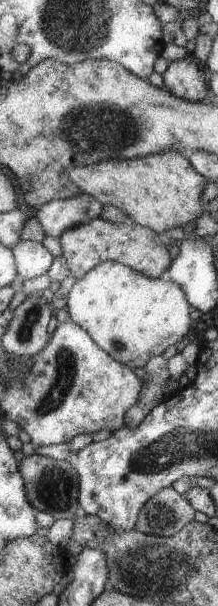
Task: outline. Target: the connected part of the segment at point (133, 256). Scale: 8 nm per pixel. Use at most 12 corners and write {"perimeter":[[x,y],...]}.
{"perimeter":[[125,211],[65,231],[75,280],[105,262],[159,279],[173,264],[167,238]]}

